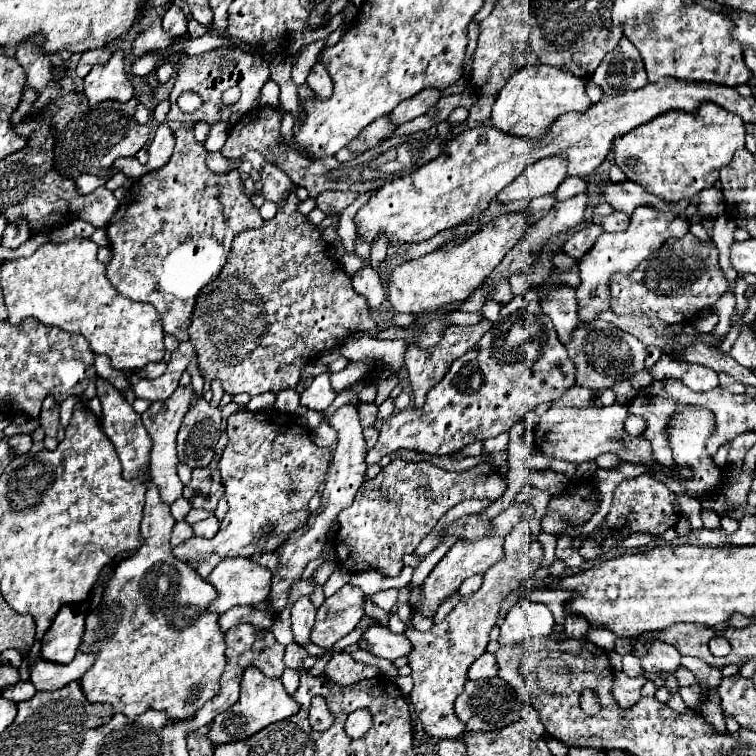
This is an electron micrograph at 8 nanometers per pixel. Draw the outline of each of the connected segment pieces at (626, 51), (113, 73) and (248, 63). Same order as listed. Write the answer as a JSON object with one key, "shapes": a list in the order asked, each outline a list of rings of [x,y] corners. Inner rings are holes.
{"shapes":[[[[621,37],[615,51],[605,55],[591,79],[603,93],[617,95],[621,91],[643,87],[647,83],[647,73],[637,47],[627,37]]],[[[113,51],[111,59],[103,65],[95,65],[83,79],[83,91],[89,103],[99,103],[107,99],[129,101],[133,97],[133,85],[125,71],[125,51]]],[[[213,49],[207,51],[203,55],[195,55],[195,57],[183,57],[181,59],[181,67],[177,69],[177,91],[171,91],[171,109],[167,113],[169,121],[181,121],[181,123],[197,123],[197,121],[205,121],[209,125],[215,123],[229,123],[231,115],[245,115],[247,111],[259,107],[259,99],[261,99],[261,89],[265,85],[265,81],[269,79],[269,63],[257,55],[257,53],[245,53],[245,51],[229,51],[229,49]],[[239,85],[241,87],[241,99],[235,105],[225,105],[223,103],[223,93],[233,87]],[[185,91],[193,91],[203,99],[203,105],[193,111],[193,113],[185,113],[177,107],[177,97]]]]}

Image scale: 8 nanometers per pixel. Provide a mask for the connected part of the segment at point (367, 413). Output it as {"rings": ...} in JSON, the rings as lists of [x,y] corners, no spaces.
{"rings":[[[361,403],[359,407],[359,419],[361,419],[361,425],[363,427],[371,427],[375,425],[375,417],[377,417],[377,403]]]}

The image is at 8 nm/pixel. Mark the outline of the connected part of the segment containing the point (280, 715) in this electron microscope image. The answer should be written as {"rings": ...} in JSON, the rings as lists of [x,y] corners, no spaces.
{"rings":[[[247,667],[241,675],[241,695],[239,695],[237,703],[233,703],[233,707],[229,707],[229,711],[225,711],[225,713],[217,715],[217,719],[213,719],[207,739],[211,745],[241,741],[241,739],[255,735],[257,731],[265,729],[271,723],[277,723],[281,719],[295,715],[297,711],[299,711],[297,701],[285,691],[281,679],[267,677],[261,671],[257,671],[255,667]]]}

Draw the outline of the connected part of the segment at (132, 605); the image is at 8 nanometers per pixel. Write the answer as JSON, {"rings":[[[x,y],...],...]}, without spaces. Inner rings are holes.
{"rings":[[[149,483],[149,491],[147,491],[147,503],[145,503],[145,509],[143,509],[143,519],[141,519],[141,537],[143,537],[143,545],[141,549],[121,561],[111,577],[111,581],[107,583],[107,591],[103,595],[103,603],[93,609],[89,615],[87,615],[87,623],[85,623],[85,635],[83,635],[83,643],[79,645],[83,651],[89,651],[89,653],[97,653],[97,659],[95,663],[91,665],[91,669],[81,677],[81,687],[85,689],[85,695],[91,703],[109,703],[113,705],[113,713],[123,713],[127,717],[133,717],[133,715],[139,715],[141,711],[145,709],[159,709],[159,711],[167,711],[167,715],[171,719],[185,719],[187,715],[193,715],[197,709],[203,707],[203,703],[207,703],[209,699],[213,699],[219,691],[221,691],[221,685],[219,685],[219,679],[221,679],[221,673],[227,665],[227,657],[225,657],[225,633],[219,629],[219,615],[217,613],[209,613],[209,605],[217,599],[217,591],[213,589],[211,583],[207,583],[193,567],[189,567],[189,563],[183,563],[181,559],[177,559],[171,551],[171,543],[169,543],[169,537],[171,537],[171,531],[173,531],[173,525],[175,525],[175,519],[171,517],[169,513],[169,507],[165,507],[157,495],[157,487],[153,487],[153,483]]]}

